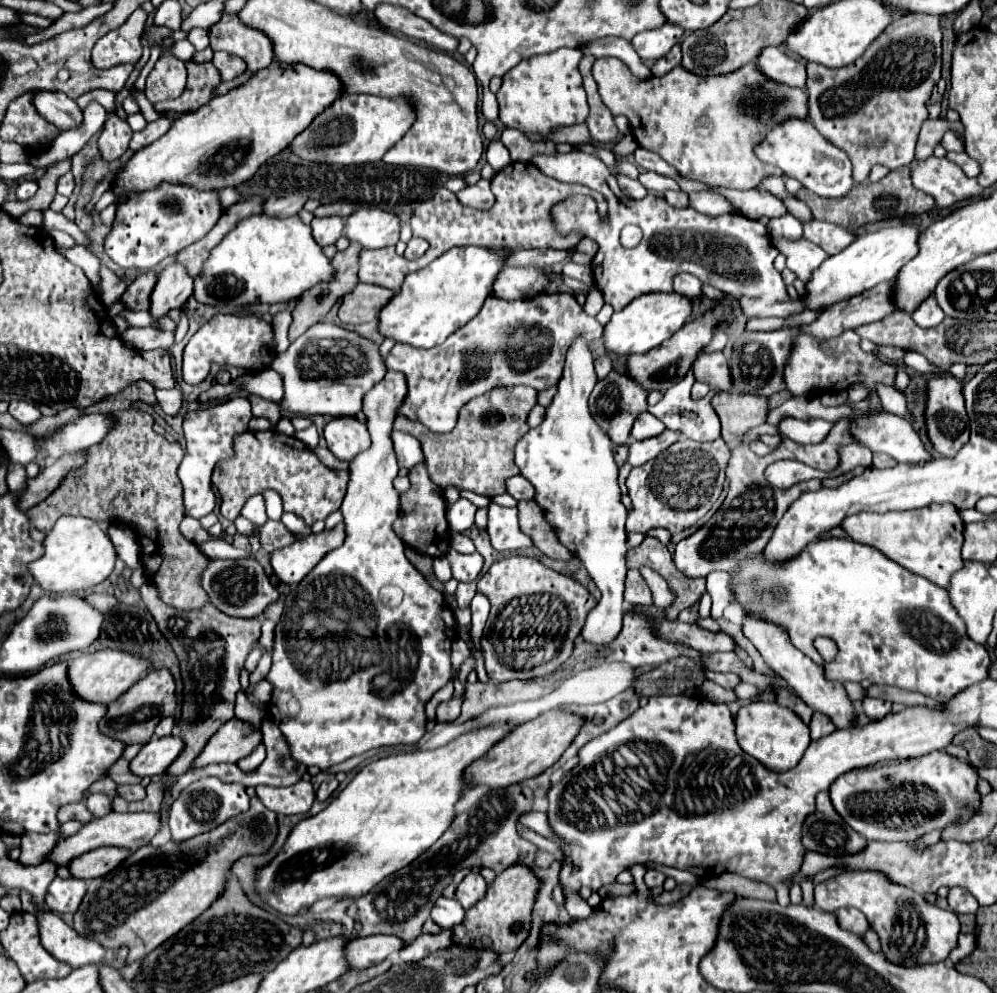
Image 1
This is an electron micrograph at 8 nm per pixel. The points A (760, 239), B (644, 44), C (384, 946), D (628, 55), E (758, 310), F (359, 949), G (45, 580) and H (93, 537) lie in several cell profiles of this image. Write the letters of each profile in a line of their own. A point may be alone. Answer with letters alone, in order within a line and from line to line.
A E
B
C F
D
G H

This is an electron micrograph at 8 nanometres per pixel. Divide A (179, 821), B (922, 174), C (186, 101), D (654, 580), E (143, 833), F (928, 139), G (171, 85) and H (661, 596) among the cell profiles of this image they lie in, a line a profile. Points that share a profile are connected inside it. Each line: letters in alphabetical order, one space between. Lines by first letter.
A
B
C
D H
E
F
G

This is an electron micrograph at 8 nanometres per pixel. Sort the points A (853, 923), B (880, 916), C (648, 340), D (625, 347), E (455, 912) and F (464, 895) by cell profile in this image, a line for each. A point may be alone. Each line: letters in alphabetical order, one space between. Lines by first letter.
A
B
C D
E
F

